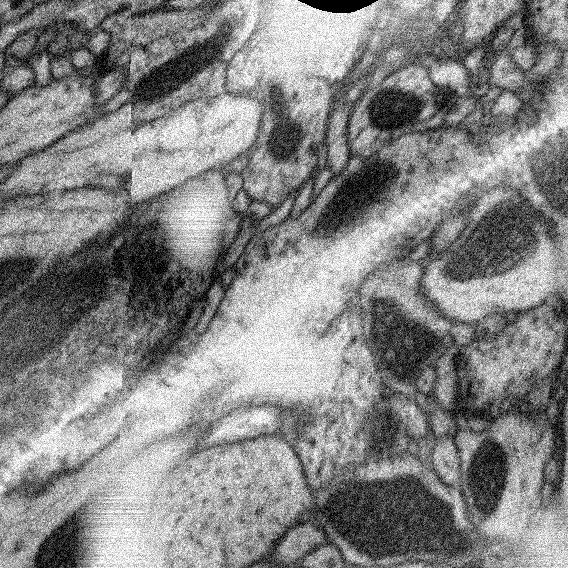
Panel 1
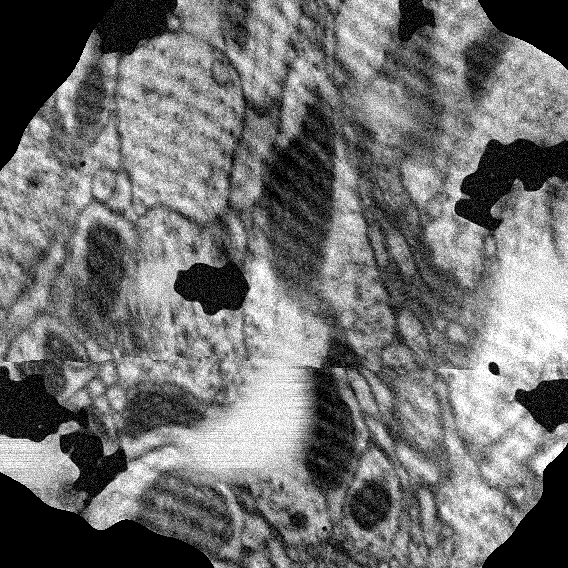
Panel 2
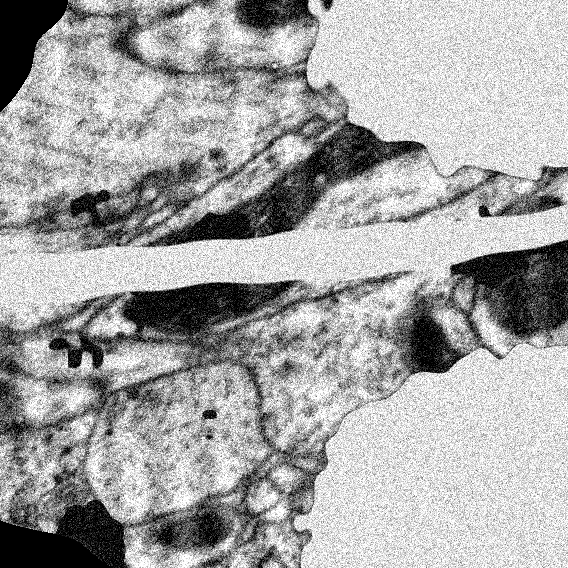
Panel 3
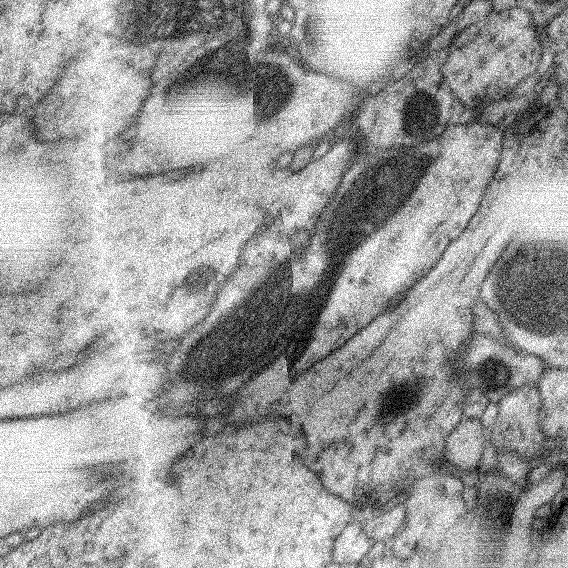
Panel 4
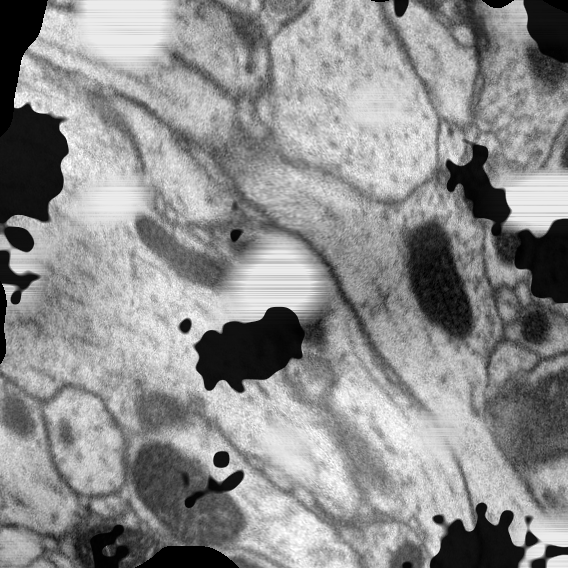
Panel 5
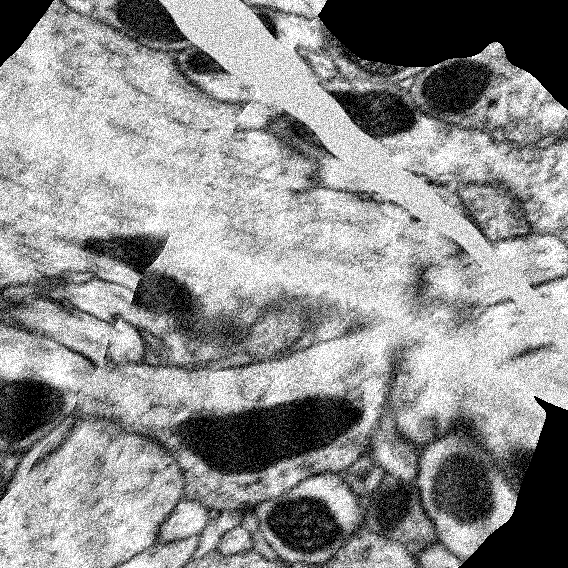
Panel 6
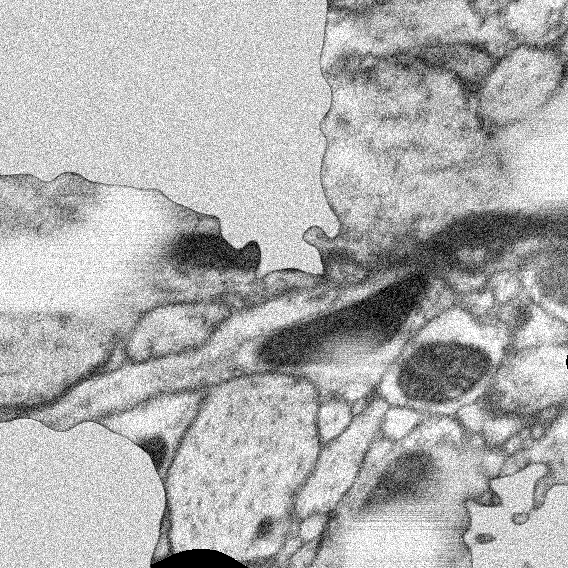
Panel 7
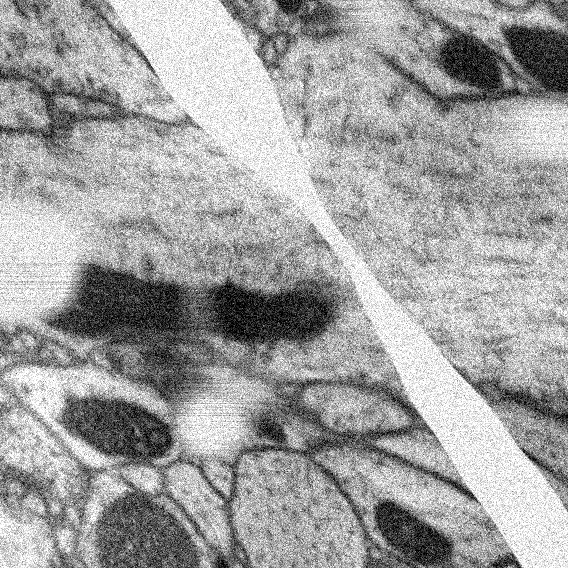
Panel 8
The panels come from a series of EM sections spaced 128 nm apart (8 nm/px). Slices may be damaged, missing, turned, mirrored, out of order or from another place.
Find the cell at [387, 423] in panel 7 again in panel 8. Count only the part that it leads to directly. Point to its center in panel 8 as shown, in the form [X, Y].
[148, 477]

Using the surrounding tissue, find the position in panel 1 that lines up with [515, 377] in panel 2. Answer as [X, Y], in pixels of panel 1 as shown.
[221, 106]

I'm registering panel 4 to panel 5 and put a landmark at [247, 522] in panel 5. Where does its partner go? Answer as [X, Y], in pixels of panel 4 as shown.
[303, 98]

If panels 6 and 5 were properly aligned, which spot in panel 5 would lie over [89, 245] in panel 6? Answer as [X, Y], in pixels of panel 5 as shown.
[152, 231]

